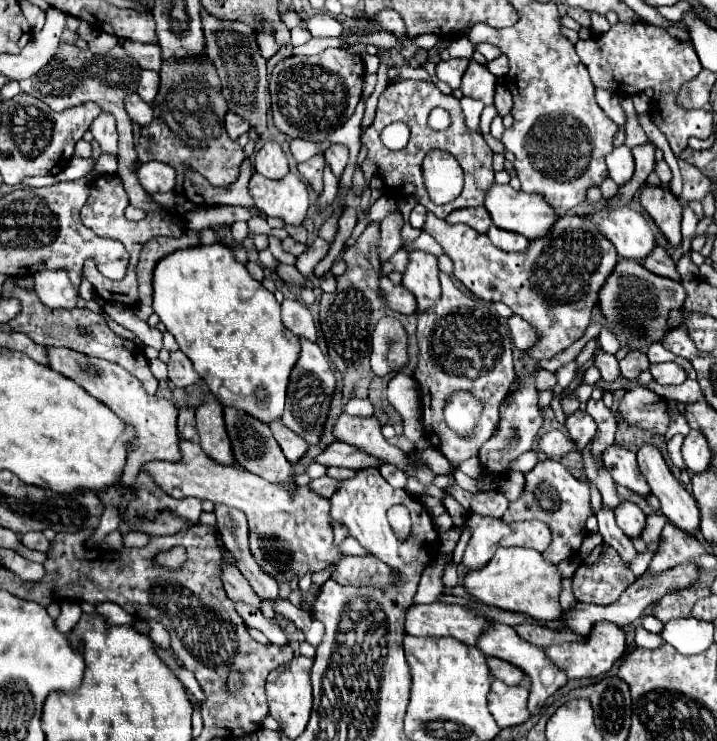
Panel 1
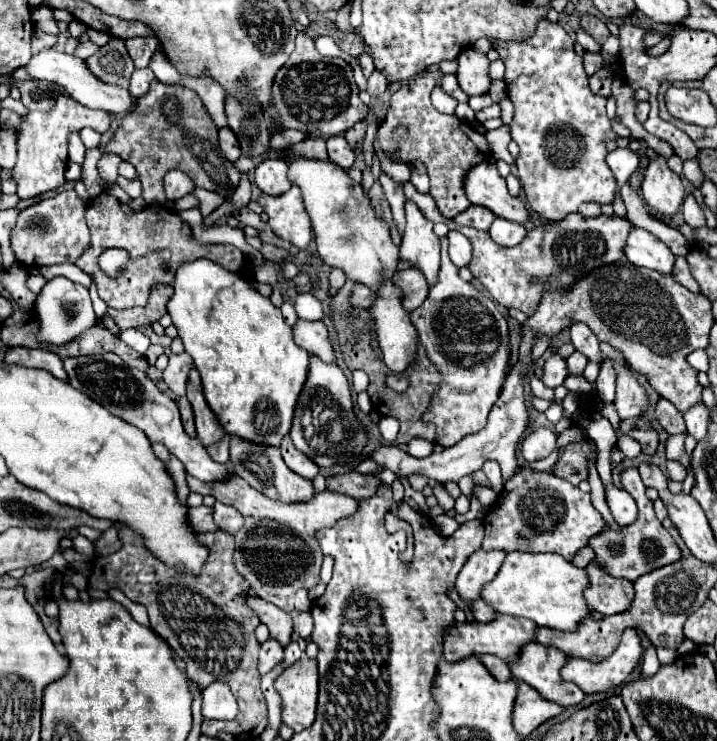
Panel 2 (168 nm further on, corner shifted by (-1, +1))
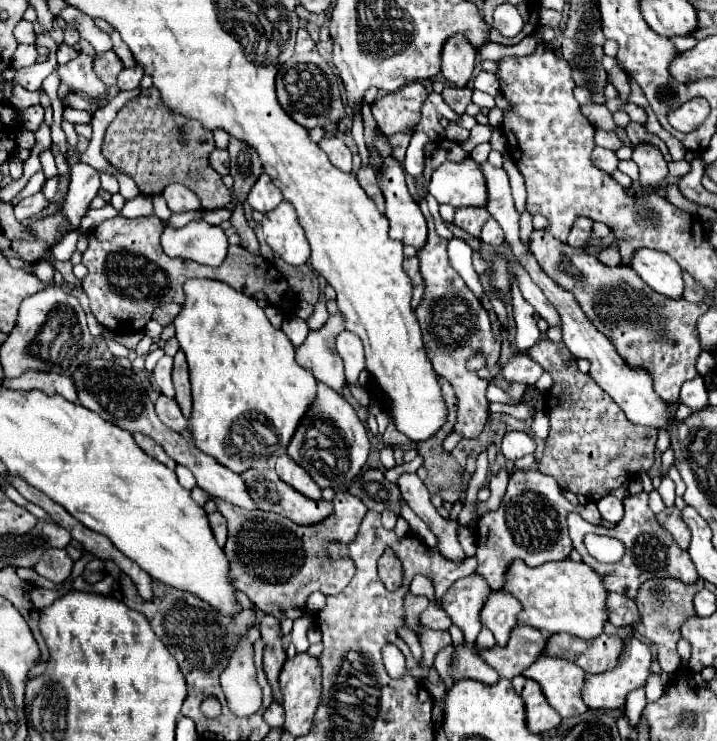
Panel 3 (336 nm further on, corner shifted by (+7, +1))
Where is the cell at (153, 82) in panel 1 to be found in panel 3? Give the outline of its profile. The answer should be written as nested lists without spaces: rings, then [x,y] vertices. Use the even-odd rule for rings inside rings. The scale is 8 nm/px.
[[[135,66],[135,68],[123,68],[117,76],[117,86],[119,90],[133,90],[139,86],[143,78],[143,68],[141,66]]]

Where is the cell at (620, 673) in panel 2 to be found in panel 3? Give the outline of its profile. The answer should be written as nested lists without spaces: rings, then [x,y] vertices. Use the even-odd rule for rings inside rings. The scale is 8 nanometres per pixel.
[[[631,638],[629,644],[623,648],[623,658],[619,658],[619,666],[607,674],[595,674],[595,676],[585,676],[587,686],[583,692],[583,700],[587,700],[587,706],[591,710],[623,710],[627,694],[635,688],[643,688],[647,684],[647,678],[651,674],[651,662],[653,662],[653,652],[649,646],[645,646],[639,638]]]

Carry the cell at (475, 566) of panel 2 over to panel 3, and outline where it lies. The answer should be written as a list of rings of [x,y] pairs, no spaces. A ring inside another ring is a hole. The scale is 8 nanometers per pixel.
[[[473,574],[455,580],[447,594],[441,598],[441,608],[449,614],[451,622],[461,628],[467,646],[473,646],[477,640],[477,634],[481,630],[479,610],[483,608],[483,598],[487,598],[489,592],[491,590],[487,582]]]

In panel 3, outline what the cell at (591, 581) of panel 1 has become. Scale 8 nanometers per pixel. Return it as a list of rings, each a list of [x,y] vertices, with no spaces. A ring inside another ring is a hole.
[[[615,592],[609,594],[609,598],[607,598],[607,614],[609,614],[609,622],[619,628],[635,626],[639,622],[637,604]]]

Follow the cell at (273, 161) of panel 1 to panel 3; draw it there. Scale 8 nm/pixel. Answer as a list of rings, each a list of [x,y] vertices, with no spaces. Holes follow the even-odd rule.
[[[263,174],[259,178],[259,182],[255,182],[247,202],[251,204],[253,210],[257,210],[261,214],[267,214],[283,202],[283,196],[279,194],[279,188],[271,182],[271,178],[267,178],[267,174]]]

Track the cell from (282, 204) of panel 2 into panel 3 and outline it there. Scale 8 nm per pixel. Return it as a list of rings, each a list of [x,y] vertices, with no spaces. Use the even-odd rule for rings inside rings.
[[[281,202],[271,214],[263,218],[265,242],[271,250],[291,266],[303,266],[309,260],[309,246],[303,234],[303,228],[297,222],[295,210]]]

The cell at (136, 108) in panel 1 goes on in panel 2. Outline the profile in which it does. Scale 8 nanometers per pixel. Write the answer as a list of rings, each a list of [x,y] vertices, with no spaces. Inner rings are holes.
[[[43,48],[41,52],[37,52],[29,64],[25,66],[27,68],[27,74],[31,78],[37,78],[37,80],[47,80],[47,82],[57,82],[61,84],[69,94],[71,98],[75,98],[77,102],[85,104],[85,106],[91,106],[91,108],[101,108],[101,110],[107,110],[111,114],[125,114],[129,110],[133,110],[135,106],[135,100],[131,96],[129,90],[125,88],[117,88],[117,86],[111,86],[111,84],[105,84],[105,82],[99,82],[99,78],[95,78],[85,62],[77,56],[69,56],[65,52],[59,52],[55,48]]]

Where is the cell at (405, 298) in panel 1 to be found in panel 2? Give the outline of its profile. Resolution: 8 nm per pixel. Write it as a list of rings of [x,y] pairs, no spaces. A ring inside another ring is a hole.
[[[409,268],[403,272],[397,272],[393,276],[393,284],[403,292],[401,304],[405,310],[415,310],[419,304],[423,304],[423,300],[427,298],[429,286],[427,280],[423,278],[423,274],[419,274],[419,270]]]

